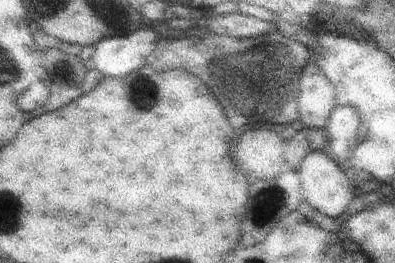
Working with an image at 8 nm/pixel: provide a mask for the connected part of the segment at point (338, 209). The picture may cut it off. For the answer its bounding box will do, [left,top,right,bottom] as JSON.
[300,151,363,219]

